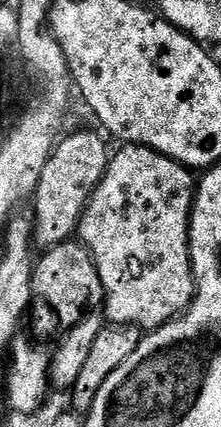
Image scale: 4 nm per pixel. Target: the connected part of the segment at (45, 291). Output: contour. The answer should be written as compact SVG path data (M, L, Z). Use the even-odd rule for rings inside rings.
M70 240L55 248L44 251L36 259L33 267L33 301L27 311L27 326L33 329L32 337L60 339L65 331L70 330L83 316L94 313L104 303L105 293L99 280L99 272L93 263L93 254L80 241Z

